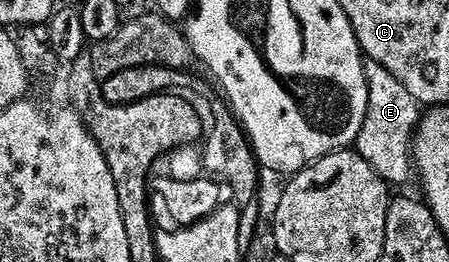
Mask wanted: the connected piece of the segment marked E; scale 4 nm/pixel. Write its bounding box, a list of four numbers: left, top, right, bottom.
[352,61,420,184]

